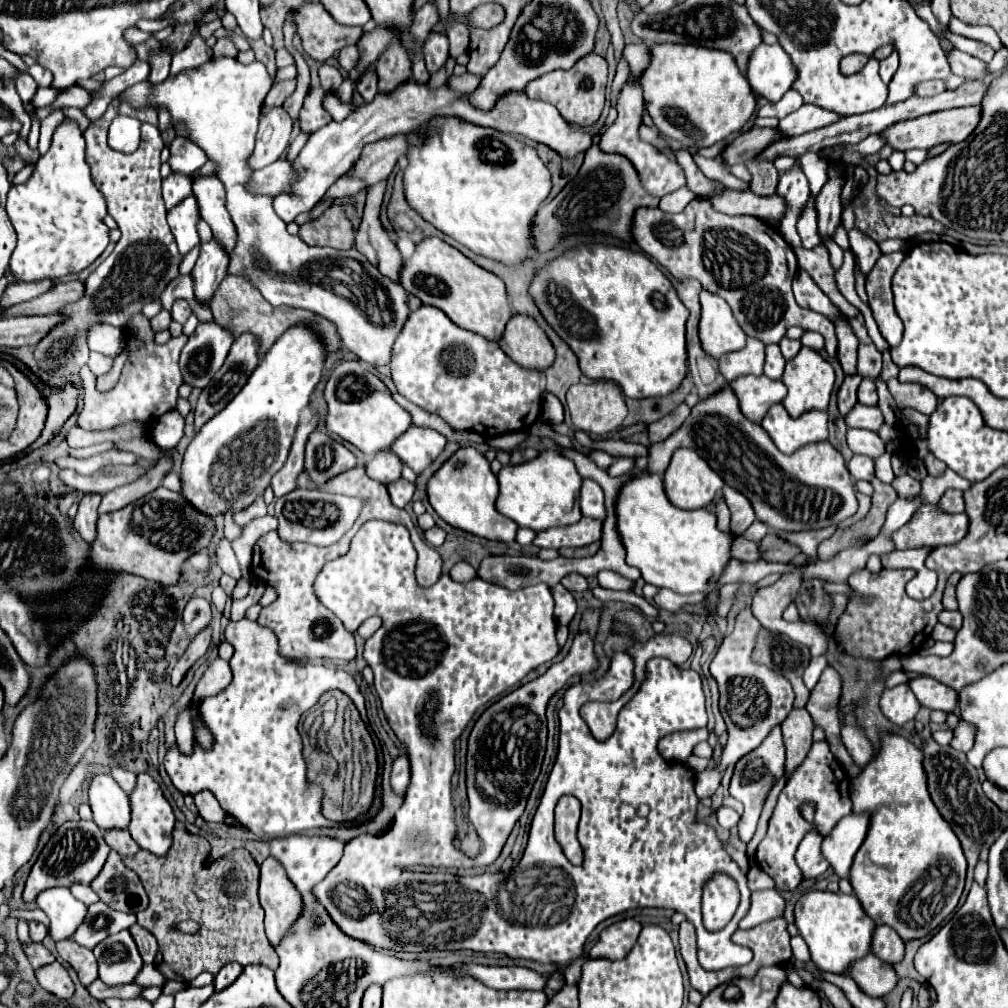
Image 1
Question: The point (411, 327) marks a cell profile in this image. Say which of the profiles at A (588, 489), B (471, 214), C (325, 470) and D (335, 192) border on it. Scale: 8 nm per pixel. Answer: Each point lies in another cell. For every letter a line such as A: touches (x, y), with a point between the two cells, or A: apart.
A: apart
B: apart
C: apart
D: apart

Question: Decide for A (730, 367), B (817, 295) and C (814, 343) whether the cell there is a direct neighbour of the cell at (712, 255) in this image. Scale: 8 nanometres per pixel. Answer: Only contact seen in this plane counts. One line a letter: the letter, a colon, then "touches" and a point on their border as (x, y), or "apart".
A: touches (757, 339)
B: touches (806, 307)
C: touches (819, 334)

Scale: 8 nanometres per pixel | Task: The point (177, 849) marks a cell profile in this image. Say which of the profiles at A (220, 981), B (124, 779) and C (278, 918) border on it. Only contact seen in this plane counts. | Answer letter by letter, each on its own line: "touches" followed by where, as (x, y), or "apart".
A: touches (227, 963)
B: apart
C: touches (264, 926)

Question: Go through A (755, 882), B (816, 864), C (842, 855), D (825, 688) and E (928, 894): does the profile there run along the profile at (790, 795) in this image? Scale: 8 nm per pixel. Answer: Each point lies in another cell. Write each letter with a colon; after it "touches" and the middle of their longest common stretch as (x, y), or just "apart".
A: touches (768, 875)
B: touches (797, 849)
C: touches (837, 822)
D: touches (835, 757)
E: touches (849, 794)

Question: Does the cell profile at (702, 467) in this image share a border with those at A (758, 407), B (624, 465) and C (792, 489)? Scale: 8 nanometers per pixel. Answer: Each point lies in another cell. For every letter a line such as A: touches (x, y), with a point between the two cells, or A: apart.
A: apart
B: apart
C: touches (699, 456)

